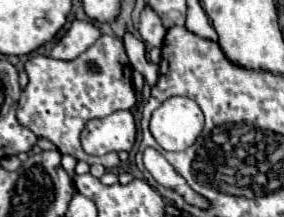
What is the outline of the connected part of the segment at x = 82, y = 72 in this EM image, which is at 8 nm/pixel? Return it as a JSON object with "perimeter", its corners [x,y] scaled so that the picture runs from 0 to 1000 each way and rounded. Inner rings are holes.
{"perimeter":[[[352,166],[338,203],[324,203],[261,276],[204,276],[169,249],[127,249],[92,286],[92,341],[106,378],[63,470],[70,571],[106,590],[127,627],[176,645],[211,691],[211,710],[246,710],[268,737],[359,756],[373,774],[415,765],[423,737],[408,710],[303,719],[282,673],[282,608],[310,553],[366,544],[415,507],[458,507],[479,470],[465,304],[437,240],[430,184],[415,166]],[[310,286],[338,286],[352,304],[352,341],[310,332]]]}

